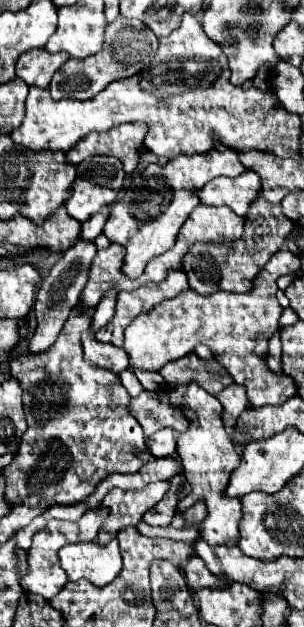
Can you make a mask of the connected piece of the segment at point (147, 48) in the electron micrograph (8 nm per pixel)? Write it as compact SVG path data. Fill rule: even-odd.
M119 16L115 22L111 22L107 26L107 34L105 34L101 52L97 52L95 56L89 56L87 60L71 58L61 66L61 70L53 76L53 80L49 84L51 96L55 100L61 100L61 98L89 100L95 94L99 94L107 84L121 80L121 78L135 76L145 66L149 66L149 62L153 60L153 54L157 52L157 44L159 44L157 36L149 28L127 26L127 24L123 24L123 16Z

